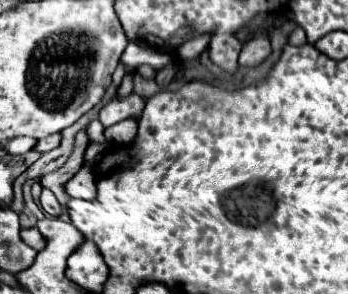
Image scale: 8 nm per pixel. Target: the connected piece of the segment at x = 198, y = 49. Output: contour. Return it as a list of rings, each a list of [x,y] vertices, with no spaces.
[[[207,35],[205,37],[197,37],[197,39],[193,39],[193,41],[187,41],[185,45],[181,45],[181,49],[177,49],[177,53],[179,53],[179,57],[183,59],[183,61],[189,61],[189,59],[195,59],[195,57],[199,57],[203,51],[205,51],[205,47],[207,47]]]

